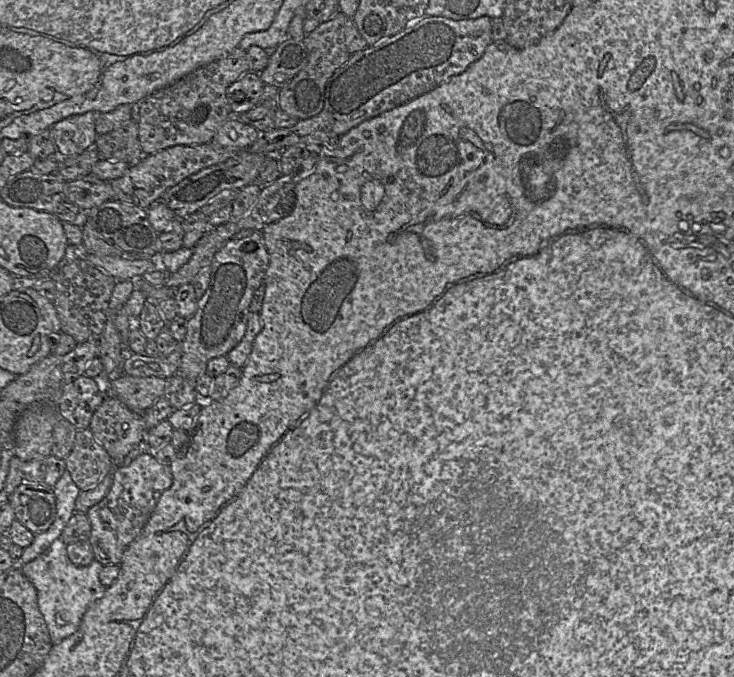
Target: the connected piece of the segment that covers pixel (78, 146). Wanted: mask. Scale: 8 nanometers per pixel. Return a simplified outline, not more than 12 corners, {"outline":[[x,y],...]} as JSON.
{"outline":[[98,112],[54,124],[58,154],[78,155],[95,146]]}

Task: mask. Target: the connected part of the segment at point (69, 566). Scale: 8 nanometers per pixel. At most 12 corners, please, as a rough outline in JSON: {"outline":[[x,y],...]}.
{"outline":[[56,539],[21,568],[53,645],[102,596],[102,565]]}

